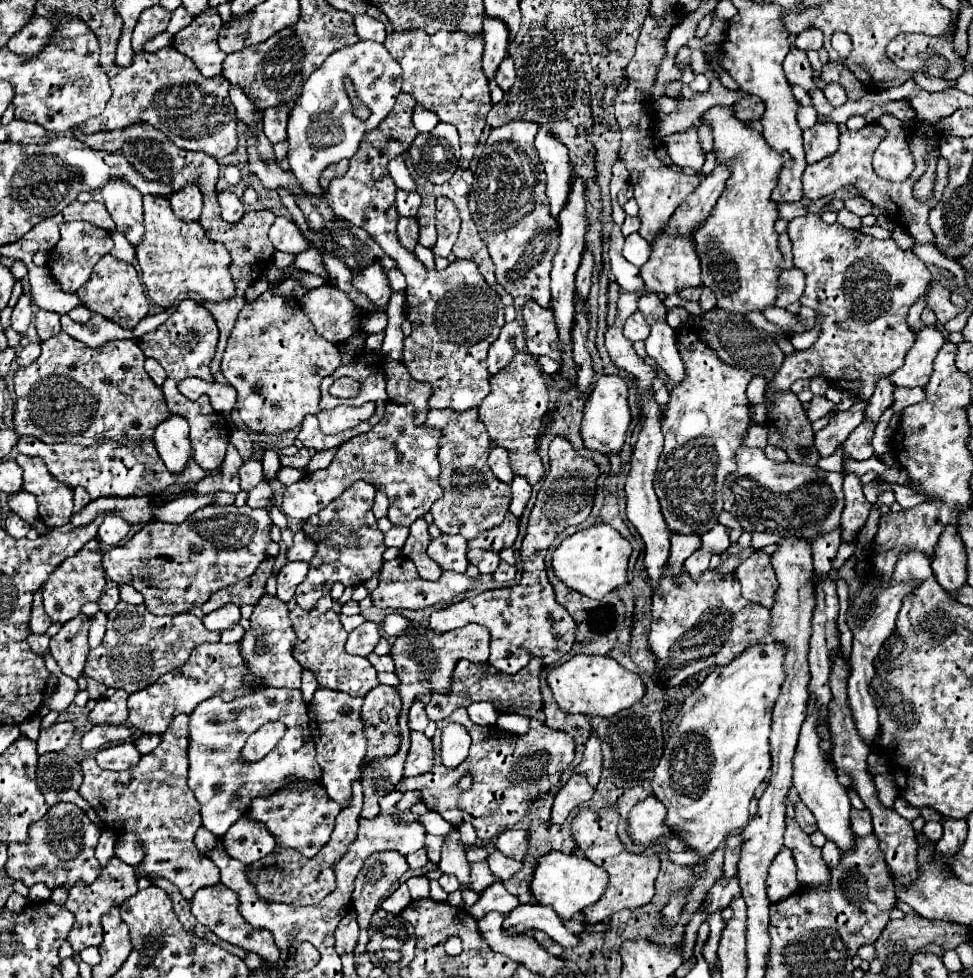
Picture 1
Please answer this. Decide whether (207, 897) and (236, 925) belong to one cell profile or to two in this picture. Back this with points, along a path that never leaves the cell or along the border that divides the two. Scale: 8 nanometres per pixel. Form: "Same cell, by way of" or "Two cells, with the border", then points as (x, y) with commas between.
Same cell, by way of (224, 907)

